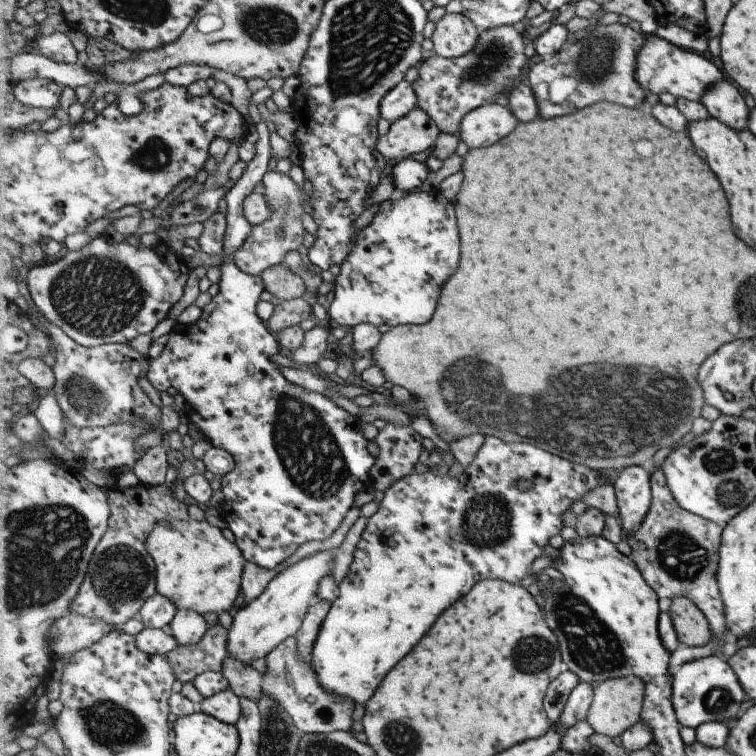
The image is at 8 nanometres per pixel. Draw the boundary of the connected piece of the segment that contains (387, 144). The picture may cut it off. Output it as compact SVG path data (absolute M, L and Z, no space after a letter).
M418 106L406 117L392 123L389 130L380 136L376 147L387 162L394 164L429 151L441 132L436 120Z

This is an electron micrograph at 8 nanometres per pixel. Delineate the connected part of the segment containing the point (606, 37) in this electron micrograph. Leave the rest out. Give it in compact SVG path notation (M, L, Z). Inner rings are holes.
M620 23L597 26L553 58L533 64L527 80L535 93L541 118L573 114L601 100L643 108L647 91L637 82L636 68L640 48L646 45L646 38L645 33L639 34ZM569 90L575 90L575 96L571 96Z

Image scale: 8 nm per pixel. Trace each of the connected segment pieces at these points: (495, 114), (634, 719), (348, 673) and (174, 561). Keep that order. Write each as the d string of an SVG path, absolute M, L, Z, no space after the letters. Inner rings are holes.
M489 103L466 114L459 136L469 150L487 148L509 136L518 124L509 105Z
M639 676L607 679L595 688L594 701L587 722L597 733L605 734L610 738L621 737L642 720L645 701L646 682Z
M485 435L484 442L471 462L471 466L464 469L459 475L459 480L449 478L449 476L437 476L428 469L417 469L415 472L402 478L399 482L393 484L385 492L384 498L380 503L379 510L369 518L367 527L362 533L361 540L354 551L354 561L350 566L348 575L341 581L339 597L333 602L331 610L327 618L321 625L317 640L314 644L312 652L312 667L317 673L321 686L328 694L337 695L338 697L353 701L355 704L368 703L368 700L377 692L385 677L391 673L391 670L421 642L421 638L429 632L429 628L435 624L435 620L449 608L453 606L457 600L461 600L472 592L473 587L479 581L485 579L503 579L504 581L517 584L521 582L529 570L531 564L543 554L543 550L549 544L549 538L553 534L559 534L563 528L563 520L559 518L565 510L571 508L571 504L575 500L582 500L586 497L590 490L599 485L604 485L607 480L599 478L599 471L589 468L585 465L573 463L565 460L559 455L551 454L549 451L543 450L541 447L531 443L510 443L502 438L491 435ZM519 480L530 480L532 487L529 491L523 492L517 488Z
M189 518L165 519L156 524L156 528L148 536L146 547L156 562L158 592L176 603L178 609L197 611L199 614L219 614L231 610L233 602L238 602L241 598L239 591L242 590L248 559L238 544L229 542L217 526L205 520L198 522Z

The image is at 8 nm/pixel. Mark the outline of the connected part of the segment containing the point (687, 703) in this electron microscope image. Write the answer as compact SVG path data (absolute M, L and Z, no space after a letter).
M715 654L715 655L709 655L708 657L687 661L686 663L683 663L673 675L674 677L673 677L673 688L672 688L672 701L674 704L674 709L676 710L678 721L682 724L682 726L689 726L693 729L696 729L698 726L704 725L705 723L708 722L713 722L713 721L726 722L727 720L731 720L731 718L735 718L737 714L744 714L743 712L739 712L739 708L741 708L741 704L743 704L745 700L749 699L748 694L745 692L744 687L740 683L740 679L737 676L736 670L729 664L729 661L722 659L720 656L717 656Z

